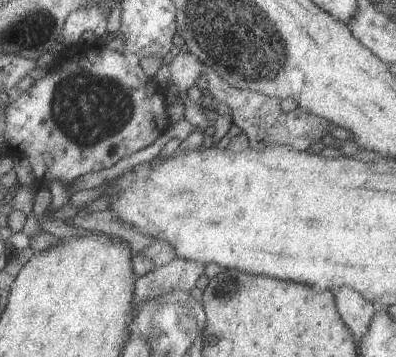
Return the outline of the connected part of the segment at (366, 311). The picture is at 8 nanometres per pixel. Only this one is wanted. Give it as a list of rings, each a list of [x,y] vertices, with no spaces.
[[[338,289],[334,293],[334,303],[344,325],[356,340],[360,339],[369,328],[377,305],[350,289]]]

